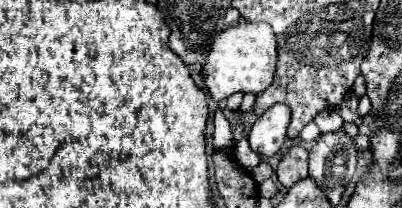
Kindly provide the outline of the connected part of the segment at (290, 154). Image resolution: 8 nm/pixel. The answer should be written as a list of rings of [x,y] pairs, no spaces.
[[[302,146],[288,148],[288,152],[278,162],[276,176],[284,188],[290,188],[298,180],[306,178],[308,176],[308,150]]]

